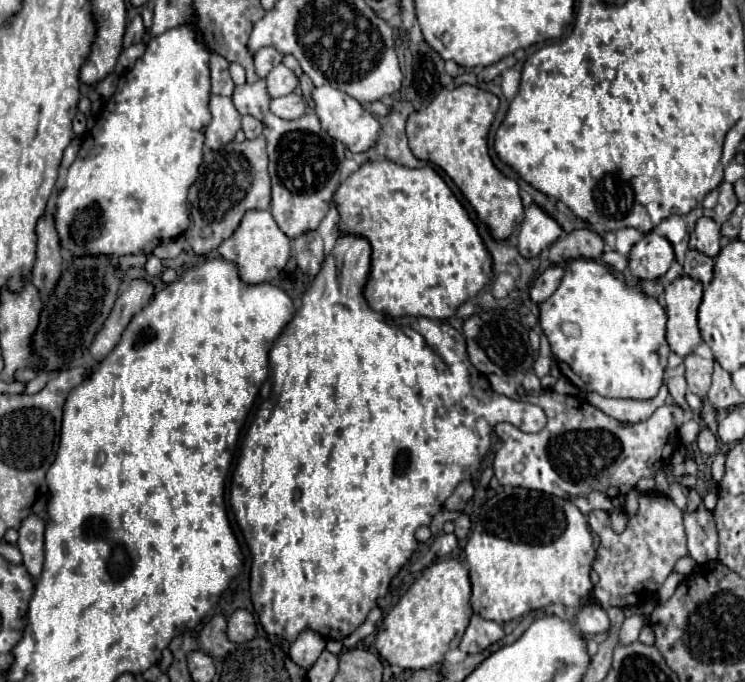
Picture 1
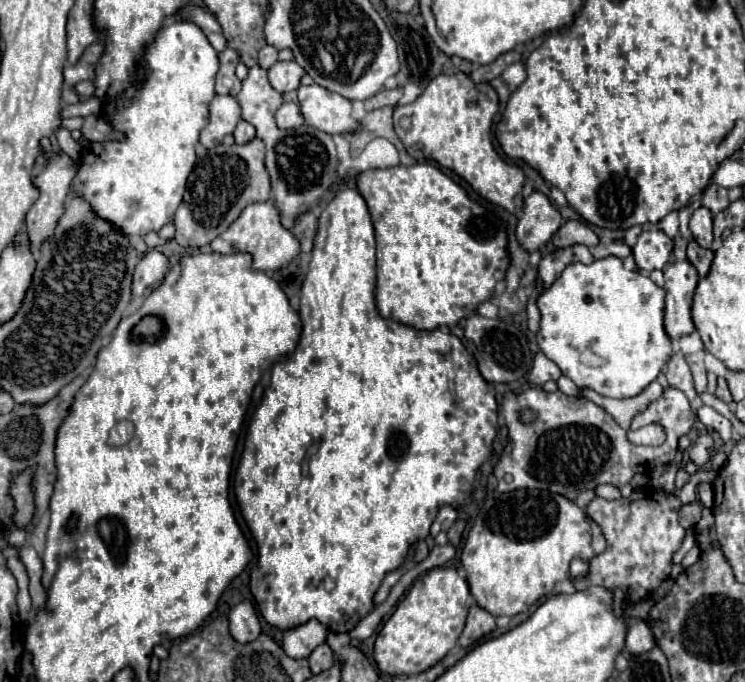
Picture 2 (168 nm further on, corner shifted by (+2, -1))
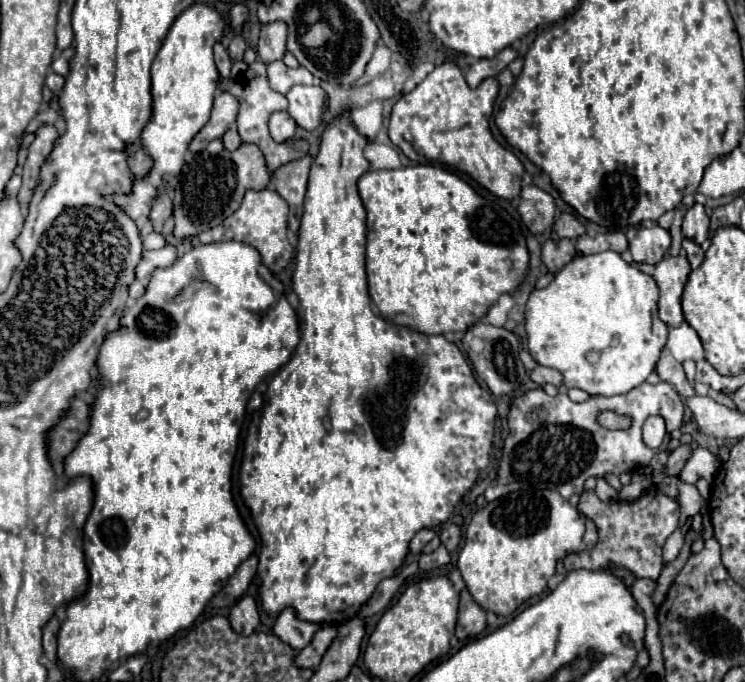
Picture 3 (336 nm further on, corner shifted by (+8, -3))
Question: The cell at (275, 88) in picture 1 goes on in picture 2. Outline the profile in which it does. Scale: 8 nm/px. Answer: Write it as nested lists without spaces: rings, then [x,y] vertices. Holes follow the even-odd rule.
[[[275,62],[269,68],[269,84],[279,92],[291,92],[299,88],[299,80],[305,74],[305,70],[297,62]]]

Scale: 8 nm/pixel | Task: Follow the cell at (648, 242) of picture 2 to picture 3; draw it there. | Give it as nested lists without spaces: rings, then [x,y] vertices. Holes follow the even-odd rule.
[[[651,224],[647,228],[637,230],[637,236],[631,240],[629,250],[637,264],[641,262],[657,264],[669,250],[669,244],[671,244],[669,232],[659,224]]]

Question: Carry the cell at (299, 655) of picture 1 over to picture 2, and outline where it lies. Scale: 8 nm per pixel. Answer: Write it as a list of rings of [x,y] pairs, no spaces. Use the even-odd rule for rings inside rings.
[[[309,620],[283,634],[283,650],[291,658],[307,658],[327,638],[327,628],[317,620]]]

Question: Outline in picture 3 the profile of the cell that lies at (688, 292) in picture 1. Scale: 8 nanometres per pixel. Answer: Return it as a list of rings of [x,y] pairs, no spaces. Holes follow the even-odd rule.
[[[685,254],[679,256],[665,256],[661,262],[655,264],[655,282],[659,286],[659,318],[667,322],[671,328],[683,322],[681,312],[681,294],[691,272],[689,260]]]

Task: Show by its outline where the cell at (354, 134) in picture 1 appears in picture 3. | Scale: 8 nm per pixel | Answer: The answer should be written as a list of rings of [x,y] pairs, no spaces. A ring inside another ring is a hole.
[[[293,86],[285,98],[289,100],[287,112],[305,130],[315,130],[321,124],[325,92],[321,86]]]

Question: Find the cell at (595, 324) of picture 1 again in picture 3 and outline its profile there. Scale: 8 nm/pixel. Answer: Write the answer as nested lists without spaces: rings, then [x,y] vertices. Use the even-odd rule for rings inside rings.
[[[607,250],[607,252],[599,252],[599,254],[591,254],[591,256],[575,256],[575,260],[573,262],[569,262],[557,276],[555,276],[555,280],[547,286],[547,288],[541,288],[541,290],[533,290],[531,292],[531,296],[529,296],[529,300],[527,300],[527,306],[525,306],[525,328],[529,328],[527,330],[527,338],[529,338],[529,352],[531,352],[531,356],[535,358],[535,362],[539,362],[541,366],[549,366],[549,368],[555,368],[555,370],[559,370],[561,374],[563,374],[563,384],[567,386],[567,388],[581,388],[581,390],[585,390],[587,394],[601,394],[601,396],[615,396],[615,394],[627,394],[629,390],[633,390],[635,386],[639,386],[639,384],[643,384],[645,380],[647,380],[647,376],[651,374],[651,370],[654,370],[656,364],[660,358],[659,352],[657,350],[649,350],[647,346],[649,346],[649,342],[651,342],[651,310],[657,310],[658,316],[658,307],[657,302],[659,299],[659,289],[655,282],[655,280],[647,275],[643,274],[635,264],[629,264],[629,262],[625,262],[623,258],[621,258],[621,254],[617,254],[617,252],[611,252],[611,250]]]

